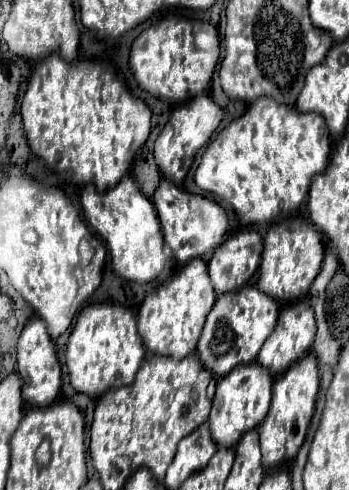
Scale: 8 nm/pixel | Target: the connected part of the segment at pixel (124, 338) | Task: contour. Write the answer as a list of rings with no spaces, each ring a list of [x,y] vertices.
[[[97,303],[87,305],[73,327],[67,341],[67,367],[75,391],[89,397],[103,395],[109,387],[123,387],[133,383],[137,369],[145,359],[145,347],[137,333],[137,317],[121,305]]]

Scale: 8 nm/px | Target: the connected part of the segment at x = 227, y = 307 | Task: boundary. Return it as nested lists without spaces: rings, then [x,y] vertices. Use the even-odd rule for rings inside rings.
[[[243,287],[233,293],[221,293],[217,295],[217,303],[213,305],[211,313],[207,315],[207,323],[203,327],[197,355],[201,363],[217,377],[225,377],[233,367],[241,363],[253,363],[265,343],[265,339],[271,335],[273,327],[277,325],[279,305],[273,297],[265,295],[257,287]]]

